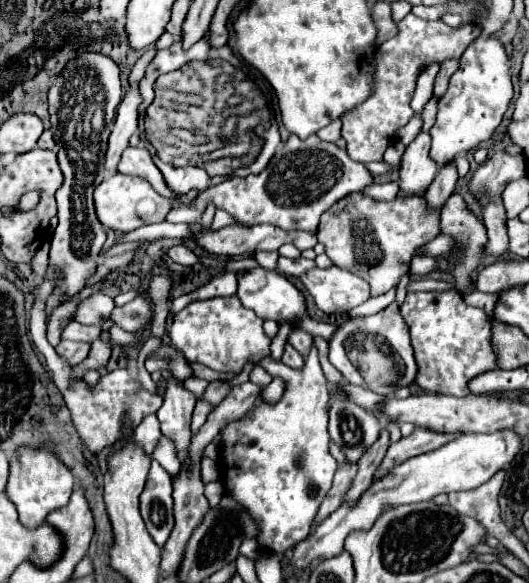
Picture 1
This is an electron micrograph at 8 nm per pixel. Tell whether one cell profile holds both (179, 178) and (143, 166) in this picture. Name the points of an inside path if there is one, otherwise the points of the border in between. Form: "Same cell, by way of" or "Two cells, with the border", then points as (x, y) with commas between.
Two cells, with the border (151, 150), (151, 157), (159, 172), (162, 172), (167, 188), (170, 188), (171, 192), (177, 193), (179, 197)

